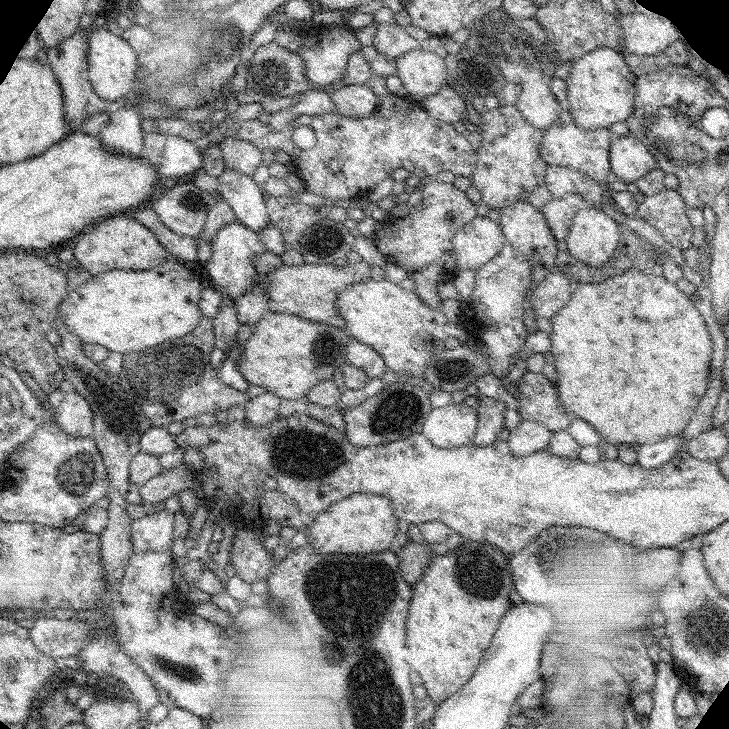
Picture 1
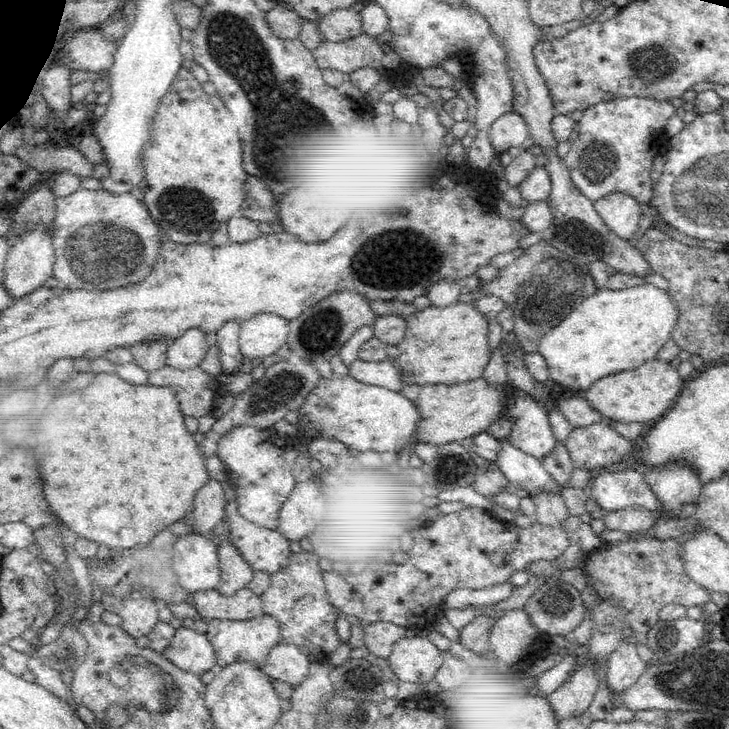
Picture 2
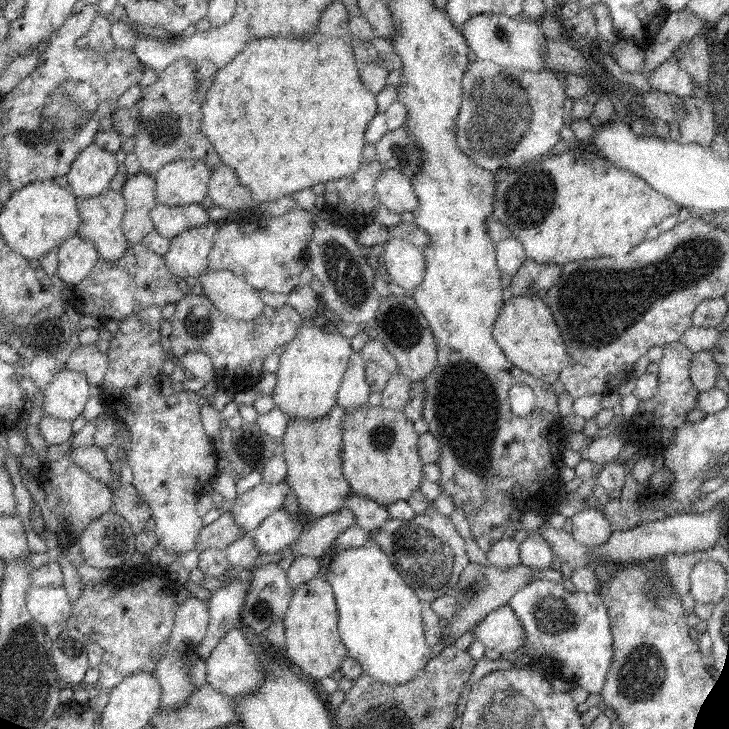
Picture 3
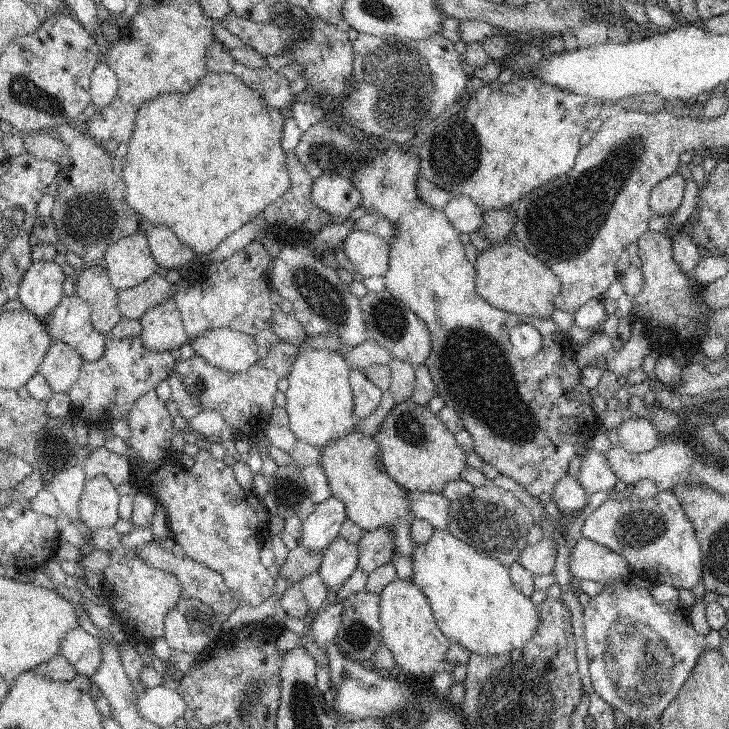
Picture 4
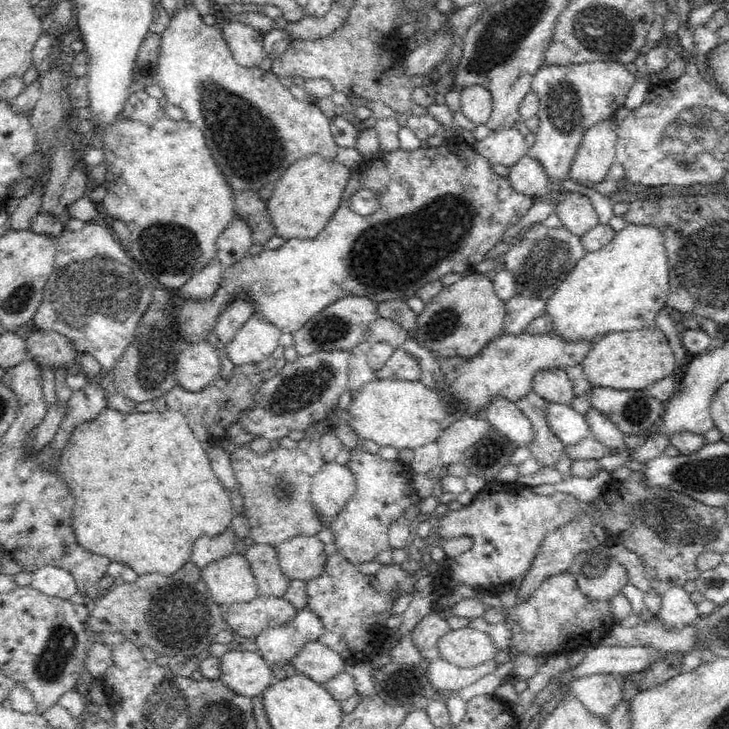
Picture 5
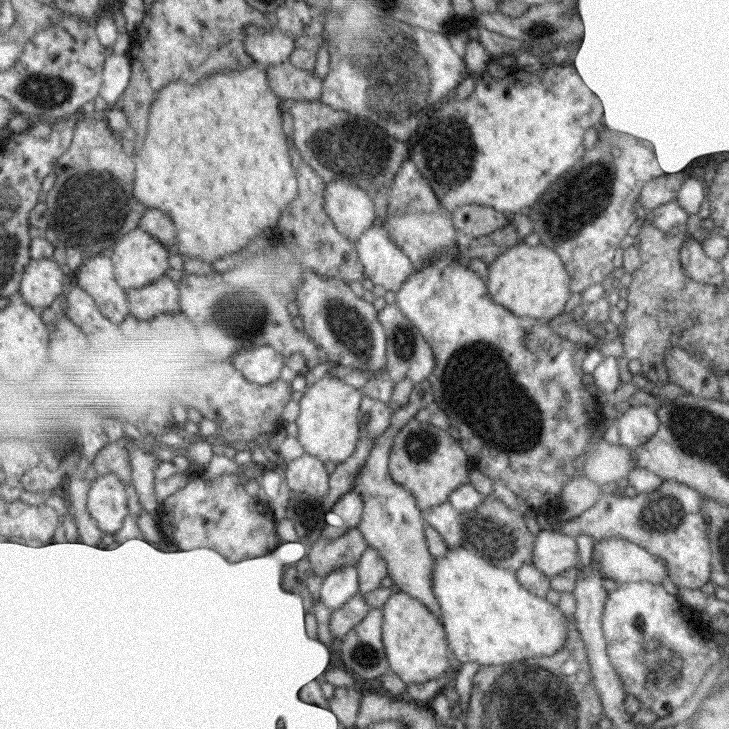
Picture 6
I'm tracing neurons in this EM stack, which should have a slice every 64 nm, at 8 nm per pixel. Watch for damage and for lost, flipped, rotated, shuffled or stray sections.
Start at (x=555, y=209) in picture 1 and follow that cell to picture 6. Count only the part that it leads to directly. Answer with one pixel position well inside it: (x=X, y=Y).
(x=163, y=298)

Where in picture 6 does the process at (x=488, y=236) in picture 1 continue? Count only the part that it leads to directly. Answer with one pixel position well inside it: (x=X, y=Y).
(x=260, y=365)

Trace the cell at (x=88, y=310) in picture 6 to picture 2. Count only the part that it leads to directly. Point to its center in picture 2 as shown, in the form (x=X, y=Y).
(x=251, y=641)

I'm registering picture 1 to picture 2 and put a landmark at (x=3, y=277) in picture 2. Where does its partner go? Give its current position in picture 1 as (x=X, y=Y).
(x=674, y=571)

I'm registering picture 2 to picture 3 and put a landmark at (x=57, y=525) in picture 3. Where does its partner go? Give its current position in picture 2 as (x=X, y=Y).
(x=548, y=659)

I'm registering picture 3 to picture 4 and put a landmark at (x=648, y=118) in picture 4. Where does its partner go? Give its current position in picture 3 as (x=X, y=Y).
(x=718, y=238)

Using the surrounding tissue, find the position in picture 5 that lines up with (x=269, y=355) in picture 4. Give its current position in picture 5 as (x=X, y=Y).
(x=341, y=458)

